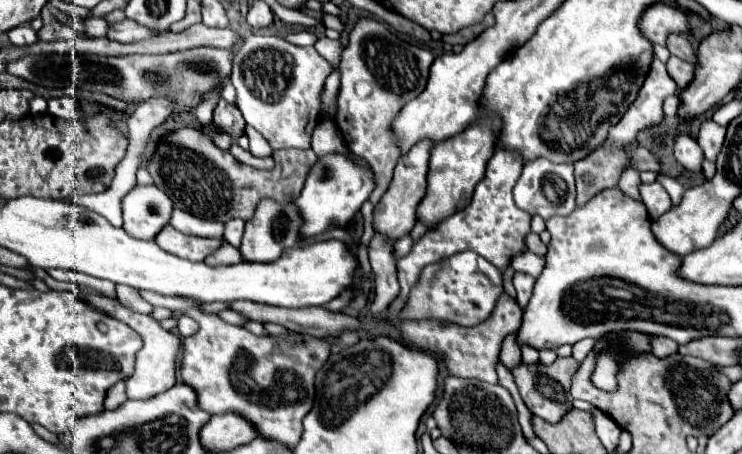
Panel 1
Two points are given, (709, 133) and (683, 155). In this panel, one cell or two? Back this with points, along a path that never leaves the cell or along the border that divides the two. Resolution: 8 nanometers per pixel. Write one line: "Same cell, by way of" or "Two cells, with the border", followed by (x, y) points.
Two cells, with the border (695, 136), (697, 143), (699, 144), (699, 147), (701, 147), (702, 149), (704, 160)

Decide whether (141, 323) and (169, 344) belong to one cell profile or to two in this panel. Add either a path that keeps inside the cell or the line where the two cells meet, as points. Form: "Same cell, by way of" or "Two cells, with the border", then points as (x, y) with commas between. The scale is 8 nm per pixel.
Same cell, by way of (155, 334)

